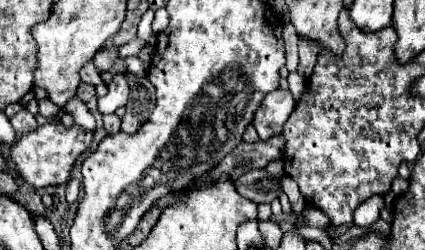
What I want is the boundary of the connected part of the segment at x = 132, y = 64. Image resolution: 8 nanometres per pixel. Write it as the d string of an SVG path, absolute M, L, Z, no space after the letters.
M138 56L124 58L124 64L126 64L126 70L132 72L132 74L136 74L136 76L144 76L146 74L146 64Z

